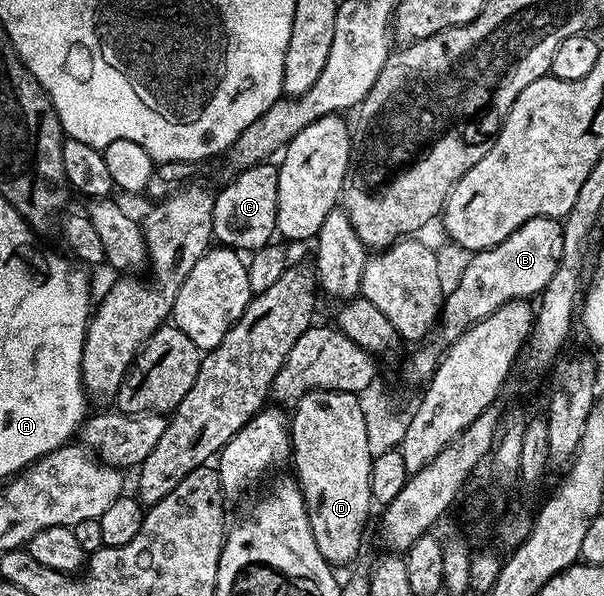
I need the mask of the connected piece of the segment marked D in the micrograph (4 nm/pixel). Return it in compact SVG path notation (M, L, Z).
M309 392L301 396L293 408L294 416L292 412L288 420L293 475L302 489L316 546L320 546L320 554L324 554L331 566L346 564L356 559L362 548L362 531L366 528L372 507L369 484L372 455L368 448L368 434L365 433L364 412L360 410L360 402L353 392Z

